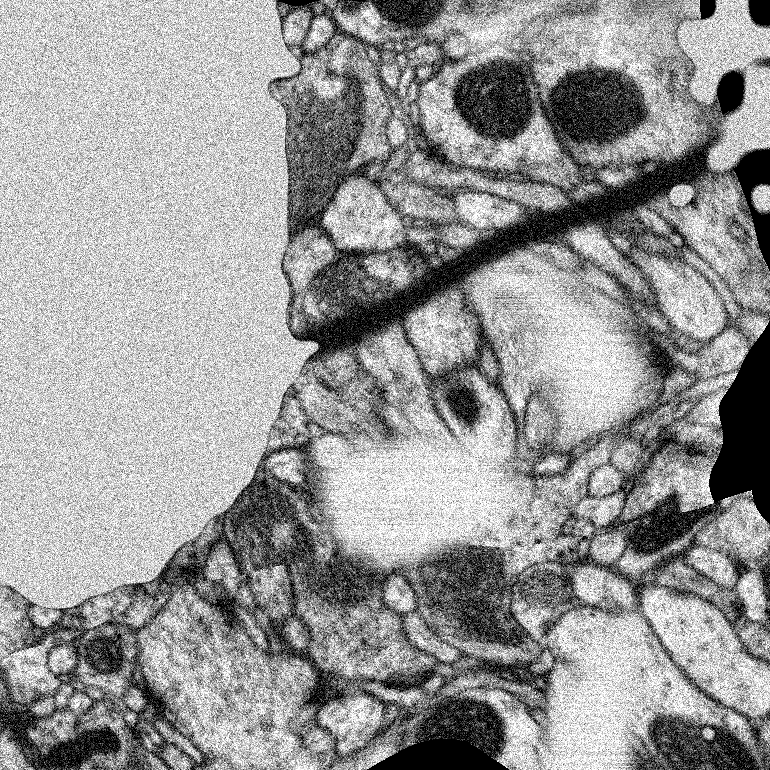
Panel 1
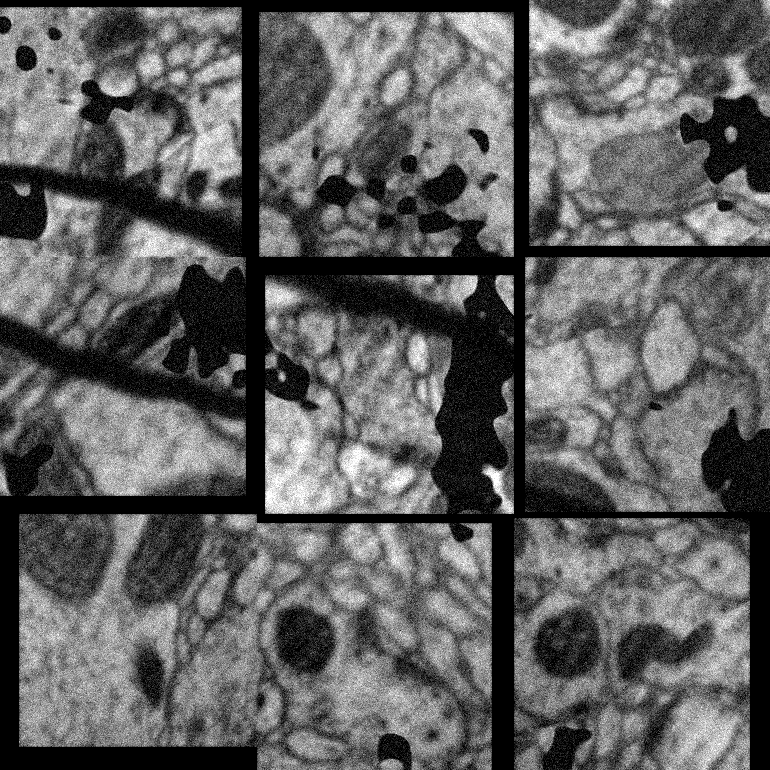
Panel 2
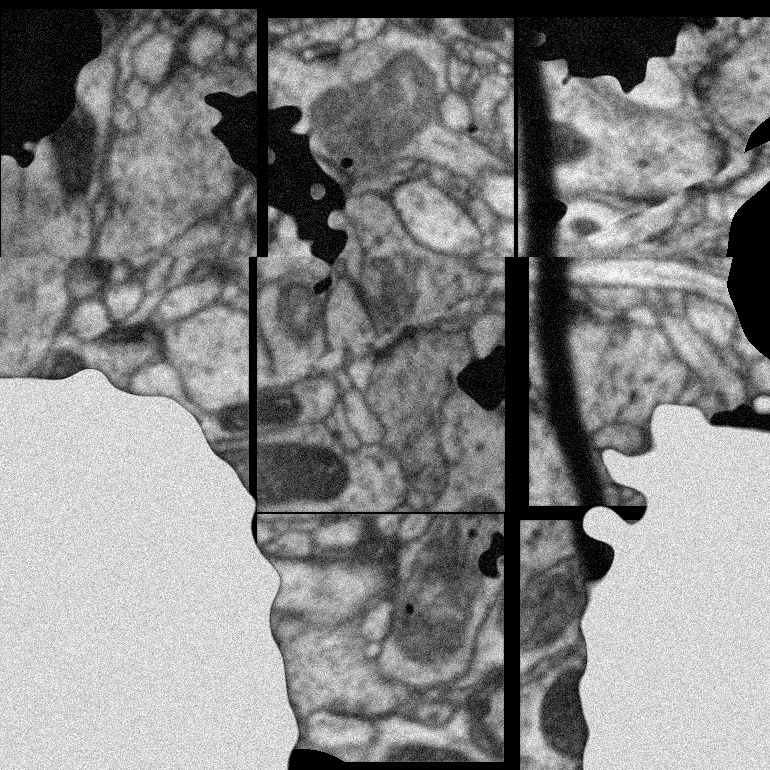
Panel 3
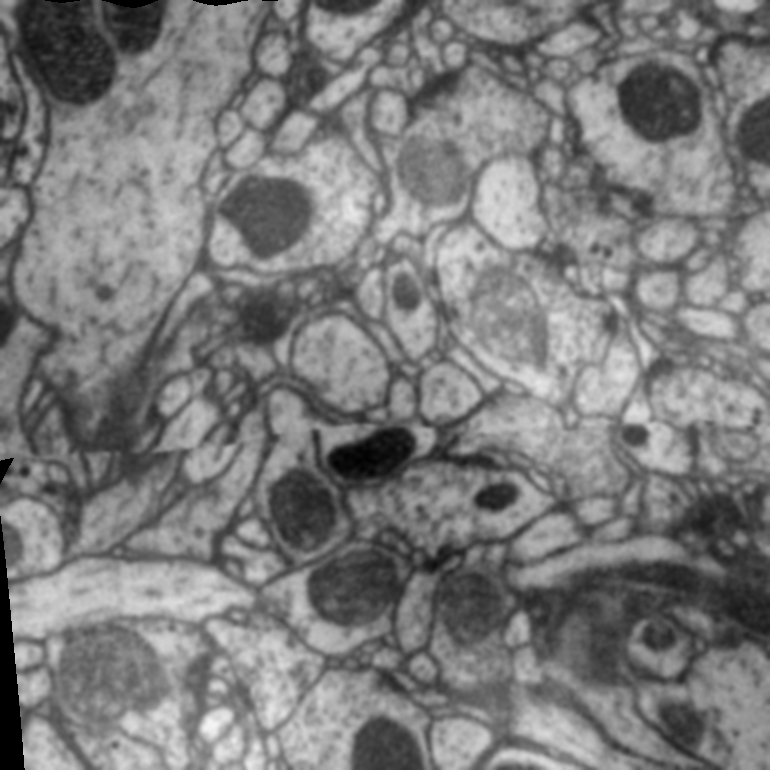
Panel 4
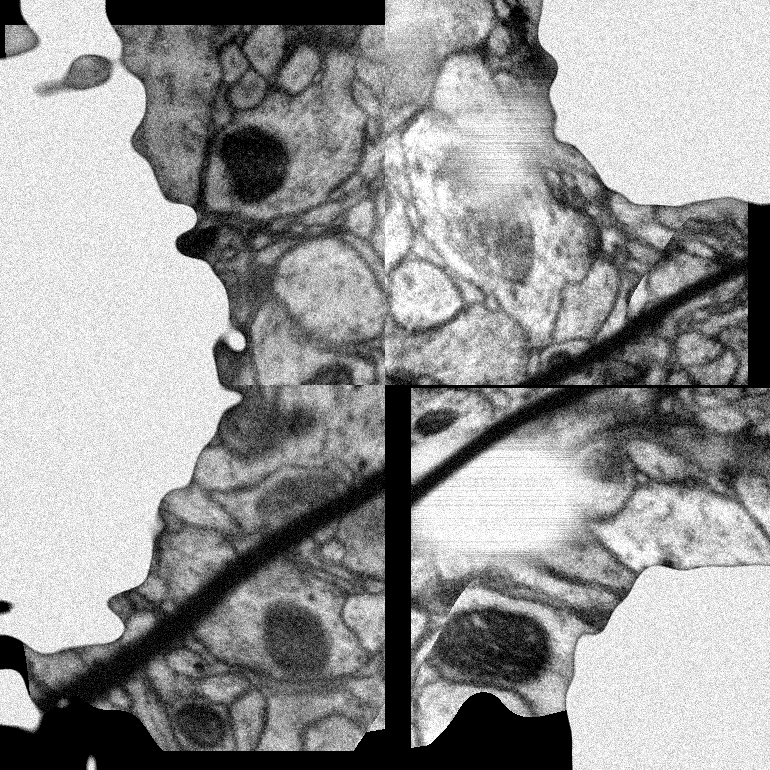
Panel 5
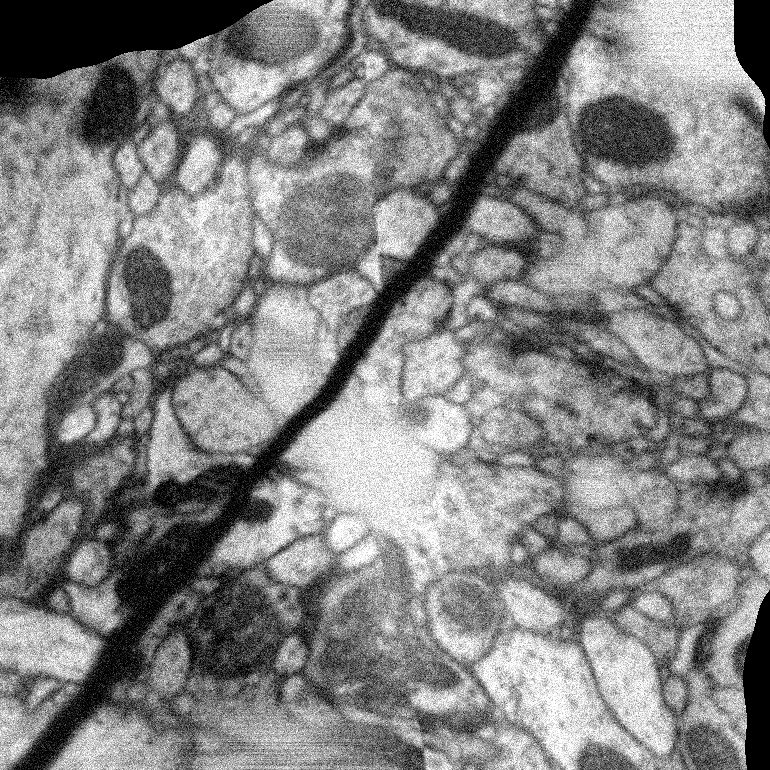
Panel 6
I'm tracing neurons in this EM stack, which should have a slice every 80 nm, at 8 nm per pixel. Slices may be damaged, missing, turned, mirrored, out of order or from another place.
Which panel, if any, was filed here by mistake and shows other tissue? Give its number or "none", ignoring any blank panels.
none

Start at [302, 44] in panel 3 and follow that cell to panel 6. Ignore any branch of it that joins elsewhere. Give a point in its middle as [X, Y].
[339, 103]

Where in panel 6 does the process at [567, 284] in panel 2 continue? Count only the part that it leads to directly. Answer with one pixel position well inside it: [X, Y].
[287, 306]

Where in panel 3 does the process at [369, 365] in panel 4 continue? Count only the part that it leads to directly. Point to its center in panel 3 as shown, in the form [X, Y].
[227, 362]

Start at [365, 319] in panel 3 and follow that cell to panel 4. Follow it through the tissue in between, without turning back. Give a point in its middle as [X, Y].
[448, 394]

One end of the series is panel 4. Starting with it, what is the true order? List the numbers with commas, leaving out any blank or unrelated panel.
4, 5, 6, 1, 2, 3

